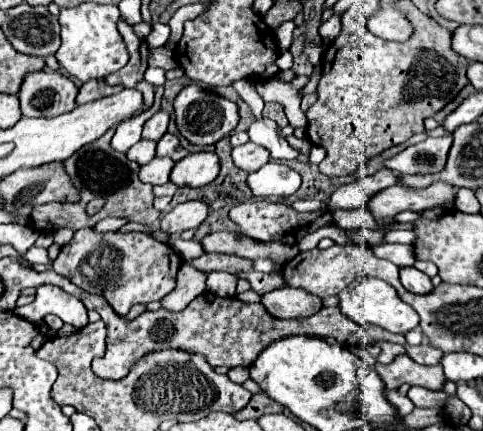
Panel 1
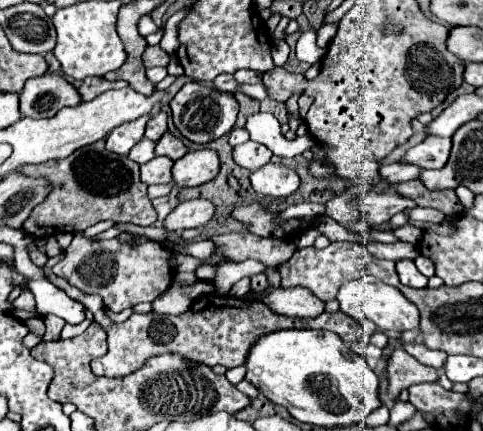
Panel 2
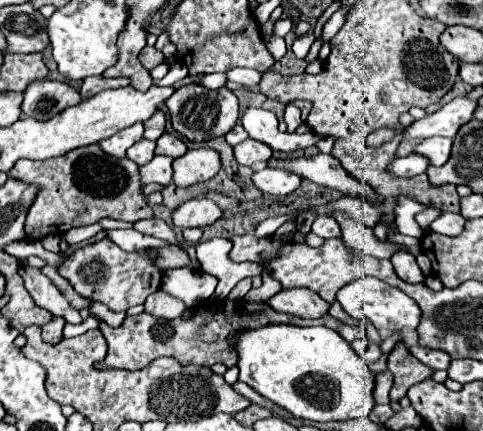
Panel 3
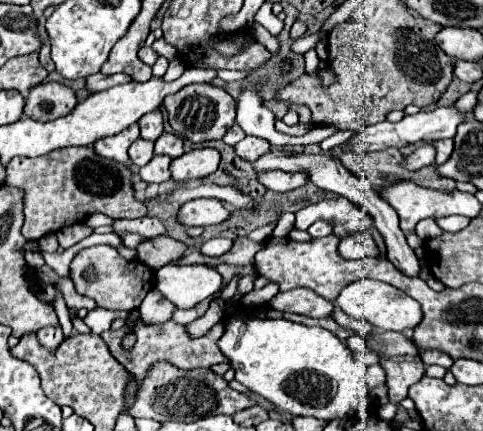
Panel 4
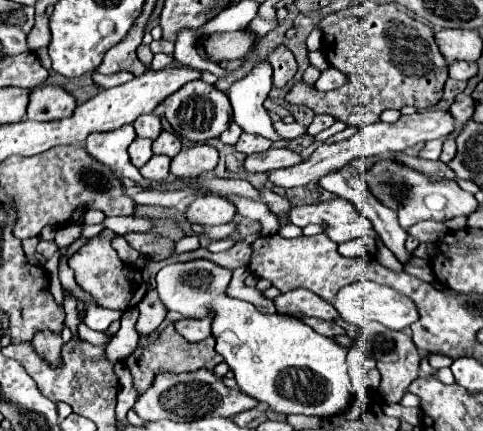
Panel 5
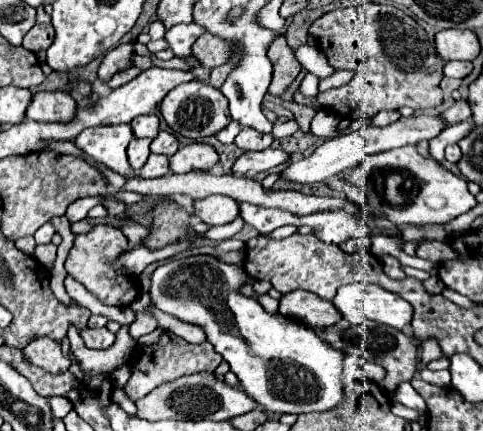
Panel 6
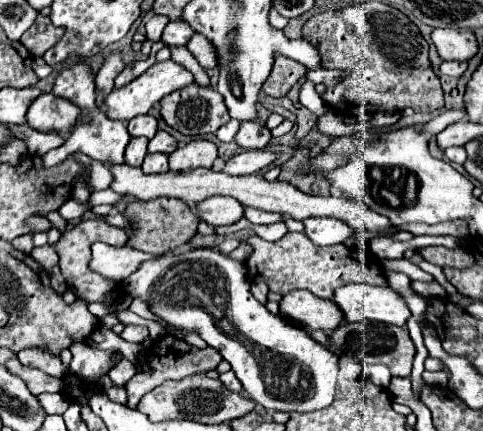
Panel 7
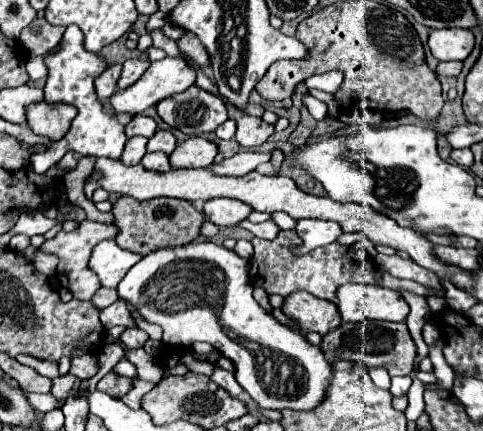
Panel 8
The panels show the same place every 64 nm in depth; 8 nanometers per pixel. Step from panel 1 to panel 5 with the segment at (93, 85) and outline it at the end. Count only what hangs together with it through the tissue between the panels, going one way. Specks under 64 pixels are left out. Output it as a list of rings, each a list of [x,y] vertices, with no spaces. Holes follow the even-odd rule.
[[[94,72],[92,74],[92,82],[100,88],[114,88],[114,86],[120,86],[120,84],[126,84],[130,82],[134,76],[130,72],[118,72],[118,74],[110,74],[110,76],[104,76],[100,72]]]

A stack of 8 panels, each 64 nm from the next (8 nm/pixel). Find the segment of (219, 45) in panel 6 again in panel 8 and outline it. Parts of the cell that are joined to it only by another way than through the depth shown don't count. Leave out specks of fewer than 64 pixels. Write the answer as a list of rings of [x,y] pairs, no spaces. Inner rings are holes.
[[[186,32],[180,40],[178,40],[178,46],[198,64],[198,66],[210,66],[210,56],[208,56],[208,50],[200,44],[198,36],[196,34],[190,34]]]

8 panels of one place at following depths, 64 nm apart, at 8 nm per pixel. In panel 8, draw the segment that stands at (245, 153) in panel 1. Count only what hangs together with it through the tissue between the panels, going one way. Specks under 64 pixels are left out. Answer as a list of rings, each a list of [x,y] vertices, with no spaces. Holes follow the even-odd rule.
[[[228,106],[228,112],[232,118],[236,118],[236,124],[238,124],[238,130],[236,130],[236,140],[238,144],[242,144],[244,148],[254,148],[254,146],[260,146],[268,140],[268,136],[274,132],[274,126],[266,124],[264,120],[260,118],[254,118],[250,114],[244,114],[240,112],[238,108],[232,108]]]

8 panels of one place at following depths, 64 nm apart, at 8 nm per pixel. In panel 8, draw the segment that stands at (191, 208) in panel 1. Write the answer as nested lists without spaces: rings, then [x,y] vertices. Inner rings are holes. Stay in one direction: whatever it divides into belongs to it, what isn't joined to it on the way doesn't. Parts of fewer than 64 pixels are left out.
[[[212,198],[204,204],[202,212],[206,220],[214,222],[216,226],[228,228],[228,226],[236,226],[242,220],[246,220],[252,208],[248,208],[248,204],[242,204],[234,198]]]

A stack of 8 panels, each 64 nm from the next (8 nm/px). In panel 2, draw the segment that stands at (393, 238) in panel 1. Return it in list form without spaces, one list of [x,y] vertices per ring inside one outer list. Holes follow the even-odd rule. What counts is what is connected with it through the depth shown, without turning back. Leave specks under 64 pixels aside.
[[[404,224],[404,226],[400,226],[400,228],[394,230],[394,236],[396,236],[400,242],[416,244],[416,242],[420,240],[420,236],[422,236],[422,230],[416,228],[416,226],[412,226],[412,224]]]

